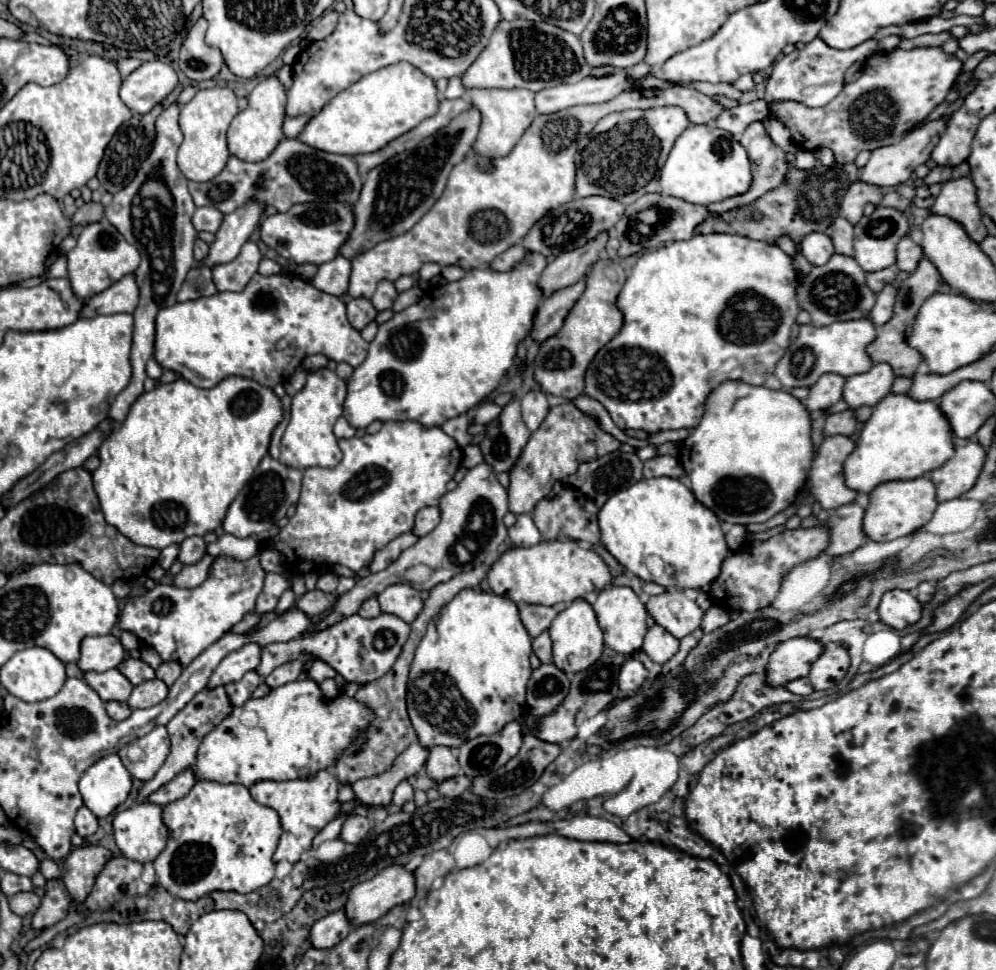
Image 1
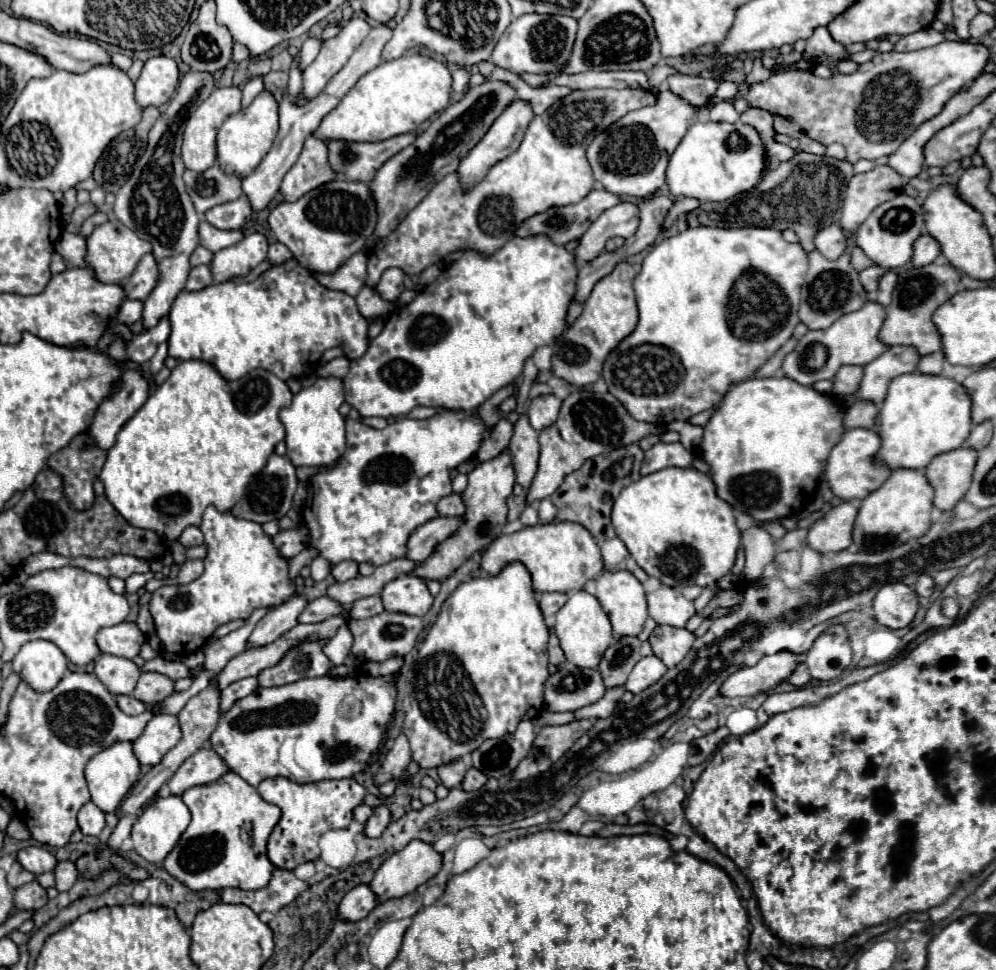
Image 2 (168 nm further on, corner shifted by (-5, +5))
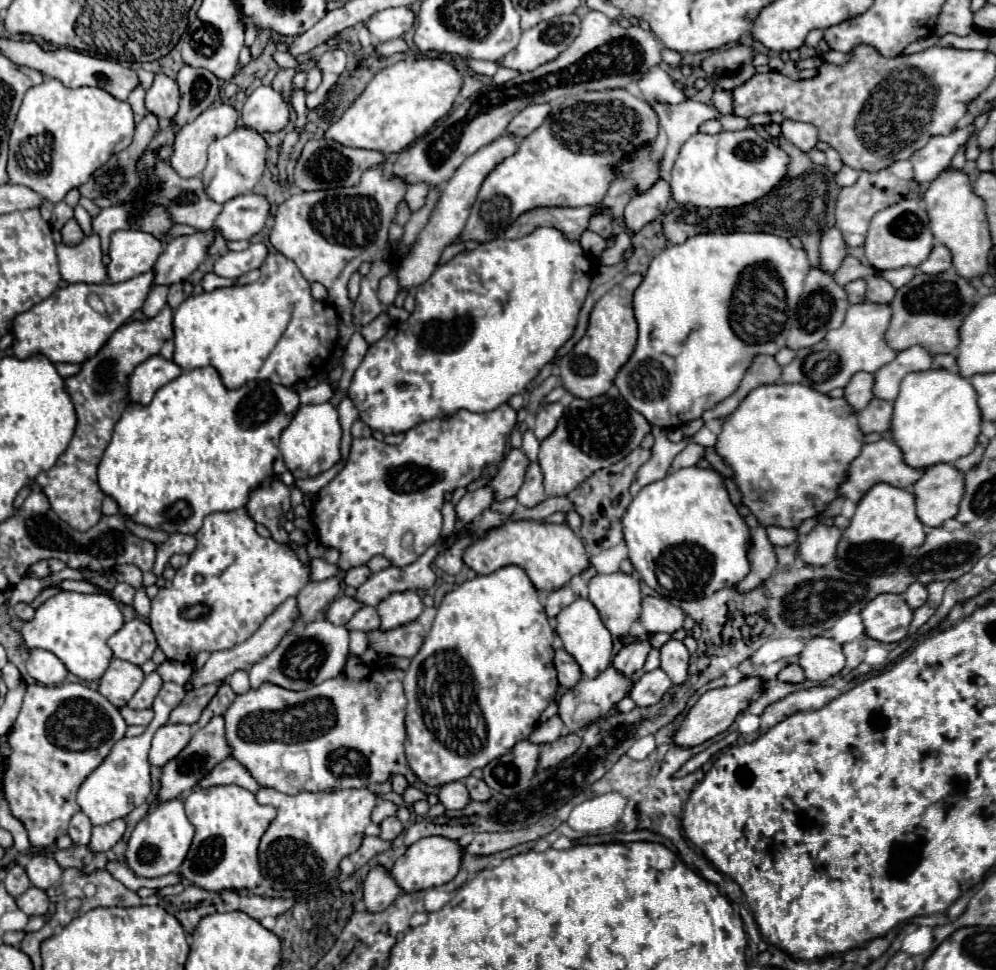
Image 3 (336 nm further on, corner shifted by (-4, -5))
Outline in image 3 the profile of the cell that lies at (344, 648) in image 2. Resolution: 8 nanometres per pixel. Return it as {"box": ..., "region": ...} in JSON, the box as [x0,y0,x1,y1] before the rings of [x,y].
{"box":[350,632,368,656],"region":[[[350,632],[350,654],[354,656],[362,656],[368,648],[366,642],[366,634],[364,632]]]}

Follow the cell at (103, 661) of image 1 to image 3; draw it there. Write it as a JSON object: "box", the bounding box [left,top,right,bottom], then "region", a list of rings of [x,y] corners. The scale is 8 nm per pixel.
{"box":[108,618,156,666],"region":[[[134,618],[108,640],[108,646],[116,658],[140,666],[150,660],[152,652],[156,650],[156,638],[144,620]]]}

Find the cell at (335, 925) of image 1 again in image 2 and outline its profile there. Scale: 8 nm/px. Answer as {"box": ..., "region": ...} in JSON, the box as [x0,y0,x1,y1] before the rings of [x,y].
{"box":[339,884,379,922],"region":[[[359,884],[343,896],[341,906],[339,906],[339,918],[357,922],[357,920],[365,918],[377,904],[379,904],[377,896],[369,888],[369,884]]]}

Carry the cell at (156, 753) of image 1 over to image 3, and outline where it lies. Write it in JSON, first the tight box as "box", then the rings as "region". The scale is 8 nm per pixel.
{"box":[148,724,194,766],"region":[[[166,724],[156,730],[148,762],[150,766],[164,766],[172,758],[176,758],[186,744],[190,742],[194,734],[194,728],[188,724]]]}

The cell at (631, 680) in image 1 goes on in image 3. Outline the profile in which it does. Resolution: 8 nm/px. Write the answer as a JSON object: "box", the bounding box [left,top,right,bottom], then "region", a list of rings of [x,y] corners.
{"box":[630,668,672,706],"region":[[[656,668],[652,672],[644,672],[640,680],[630,690],[630,698],[636,702],[636,706],[652,706],[656,704],[664,692],[672,686],[670,678],[662,668]]]}

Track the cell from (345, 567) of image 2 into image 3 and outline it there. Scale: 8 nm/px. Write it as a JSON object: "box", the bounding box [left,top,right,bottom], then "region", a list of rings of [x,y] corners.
{"box":[344,566,370,588],"region":[[[356,566],[356,568],[350,568],[346,574],[344,574],[344,584],[346,586],[352,586],[352,588],[358,588],[360,584],[364,584],[370,576],[370,570],[368,566]]]}

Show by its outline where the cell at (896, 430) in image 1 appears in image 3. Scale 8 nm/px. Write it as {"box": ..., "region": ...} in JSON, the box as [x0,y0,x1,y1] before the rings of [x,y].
{"box":[890,370,980,470],"region":[[[926,370],[908,374],[902,380],[898,398],[894,400],[894,414],[890,422],[892,440],[902,450],[902,460],[916,470],[940,462],[956,462],[970,454],[980,434],[980,408],[972,384],[948,370]]]}

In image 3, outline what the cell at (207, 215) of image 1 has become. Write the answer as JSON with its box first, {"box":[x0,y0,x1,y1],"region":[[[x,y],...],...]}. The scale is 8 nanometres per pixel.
{"box":[214,194,270,240],"region":[[[242,194],[224,204],[214,230],[224,240],[250,240],[264,228],[268,216],[270,206],[264,196]]]}

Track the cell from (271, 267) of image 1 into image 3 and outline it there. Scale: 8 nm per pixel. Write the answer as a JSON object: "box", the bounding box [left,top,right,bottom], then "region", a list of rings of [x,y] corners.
{"box":[202,274,234,292],"region":[[[206,274],[204,276],[204,280],[202,280],[202,288],[206,290],[206,292],[212,292],[212,290],[216,290],[216,288],[224,288],[224,286],[232,286],[234,284],[234,280],[232,278],[220,278],[220,276],[216,276],[216,274]]]}

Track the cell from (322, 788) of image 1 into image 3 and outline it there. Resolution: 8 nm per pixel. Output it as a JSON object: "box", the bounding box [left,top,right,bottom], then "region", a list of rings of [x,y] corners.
{"box":[256,788,376,890],"region":[[[260,788],[256,792],[258,804],[270,804],[278,810],[276,820],[268,826],[260,842],[262,876],[276,890],[308,890],[316,884],[328,882],[338,862],[358,850],[364,830],[370,824],[370,814],[376,806],[376,794],[368,788],[360,790],[332,790],[332,792],[300,792],[294,796],[282,794],[274,788]]]}

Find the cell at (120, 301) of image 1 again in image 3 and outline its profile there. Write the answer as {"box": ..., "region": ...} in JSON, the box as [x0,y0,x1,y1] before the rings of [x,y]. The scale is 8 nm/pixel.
{"box":[152,232,212,286],"region":[[[198,232],[194,236],[180,236],[168,242],[154,264],[152,286],[170,286],[186,280],[204,262],[212,238],[212,232]]]}

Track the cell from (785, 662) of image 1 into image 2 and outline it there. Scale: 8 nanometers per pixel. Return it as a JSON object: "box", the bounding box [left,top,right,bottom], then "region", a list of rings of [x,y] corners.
{"box":[719,652,801,698],"region":[[[777,652],[773,656],[765,656],[751,668],[741,668],[733,672],[719,688],[719,696],[723,698],[751,698],[763,692],[773,690],[777,684],[785,682],[789,674],[795,670],[795,664],[801,662],[801,656],[793,652]]]}

